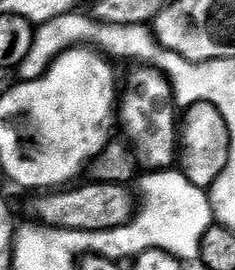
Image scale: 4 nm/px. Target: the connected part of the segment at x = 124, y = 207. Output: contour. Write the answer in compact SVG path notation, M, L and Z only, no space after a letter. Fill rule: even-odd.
M88 181L85 187L73 186L53 193L44 193L32 203L32 211L39 222L65 233L77 231L109 231L132 222L138 211L138 199L123 183L99 183ZM72 190L73 191L68 191Z

